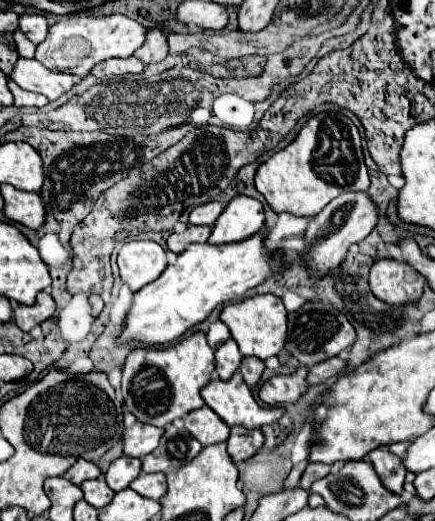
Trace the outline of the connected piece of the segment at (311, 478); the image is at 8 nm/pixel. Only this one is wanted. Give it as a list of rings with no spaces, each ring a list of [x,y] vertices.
[[[310,463],[310,465],[306,467],[302,479],[300,479],[300,485],[308,491],[310,485],[312,485],[316,479],[322,479],[324,475],[328,475],[330,469],[332,469],[332,465],[326,465],[326,463]]]

